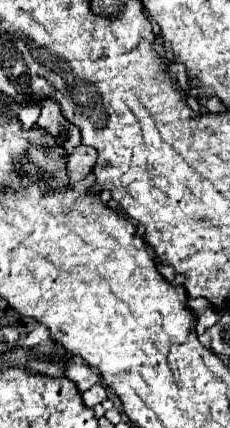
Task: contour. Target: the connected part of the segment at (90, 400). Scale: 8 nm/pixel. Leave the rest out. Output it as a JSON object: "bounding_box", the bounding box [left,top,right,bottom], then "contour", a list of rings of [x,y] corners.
{"bounding_box":[81,384,107,408],"contour":[[[97,384],[95,388],[91,388],[91,390],[83,392],[83,394],[81,394],[81,398],[83,398],[83,402],[85,402],[85,406],[87,406],[87,408],[93,408],[95,404],[101,404],[107,396],[105,396],[105,388],[103,388],[101,384]]]}

